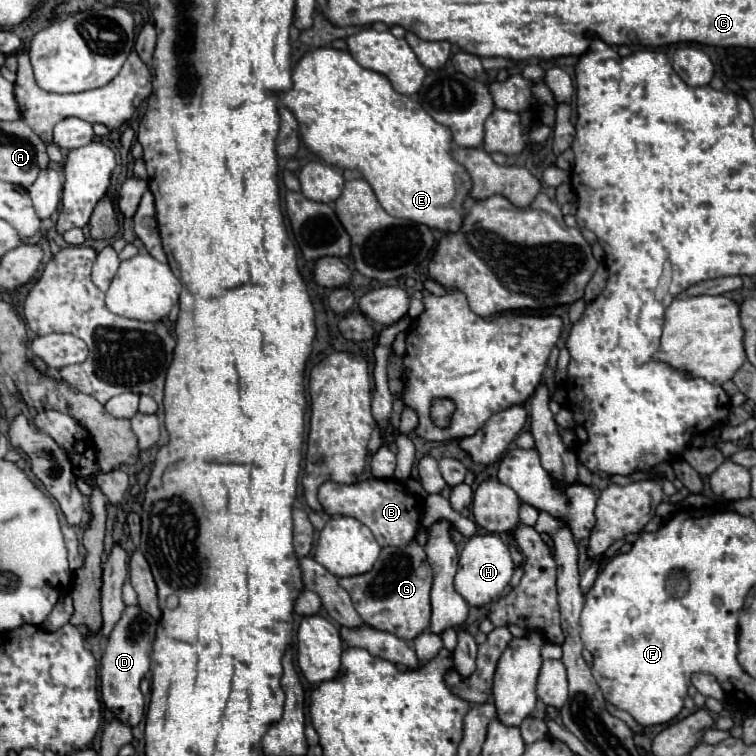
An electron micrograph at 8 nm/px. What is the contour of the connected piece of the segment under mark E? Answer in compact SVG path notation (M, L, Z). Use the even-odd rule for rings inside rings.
M320 47L308 51L292 71L292 89L280 93L280 101L294 113L300 135L306 147L322 157L326 163L340 169L356 169L370 183L376 199L392 217L404 217L438 229L440 233L456 233L466 217L464 201L472 189L468 171L452 159L452 131L436 123L412 97L400 95L392 89L390 81L370 69L360 67L348 51Z

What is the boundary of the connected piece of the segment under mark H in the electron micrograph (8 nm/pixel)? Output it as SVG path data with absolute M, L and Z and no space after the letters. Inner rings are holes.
M484 533L484 535L474 535L466 541L460 561L458 561L458 573L454 577L454 587L456 591L474 607L482 607L490 603L492 599L500 597L504 587L510 583L514 573L514 561L510 557L508 545L494 533Z

